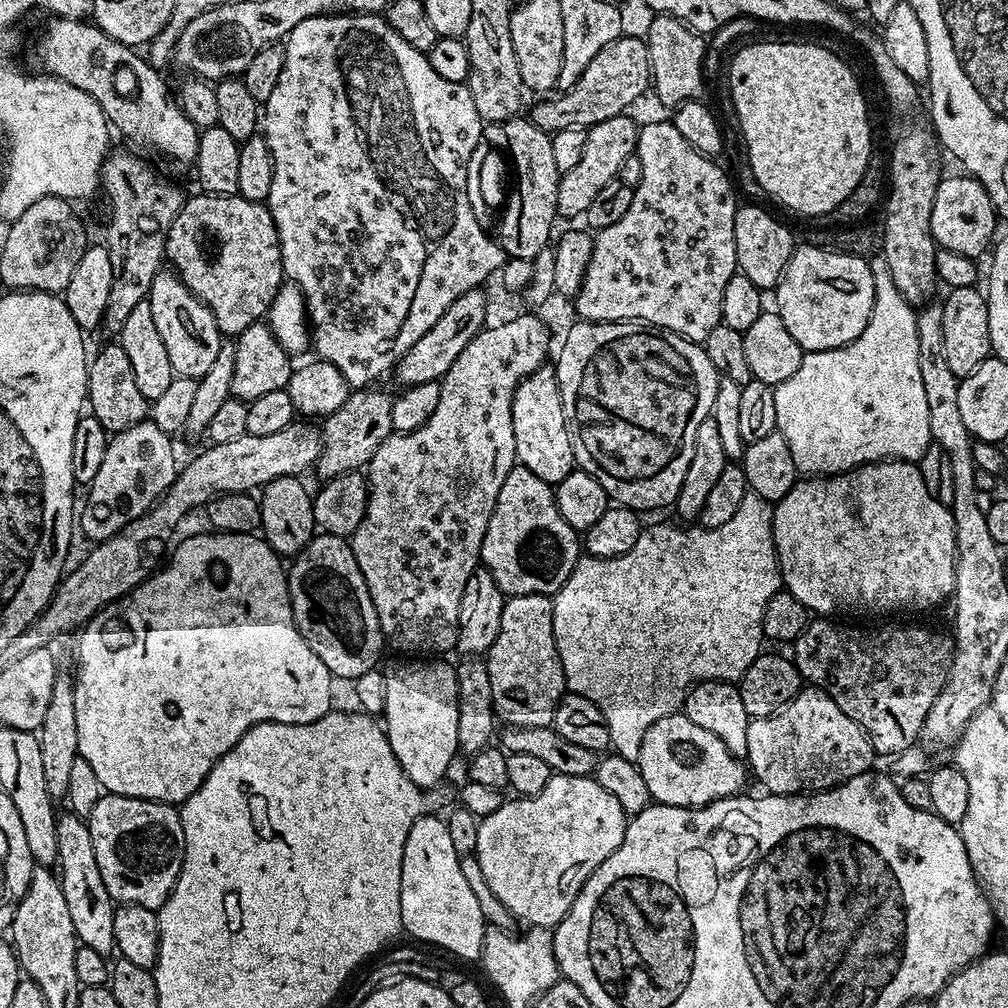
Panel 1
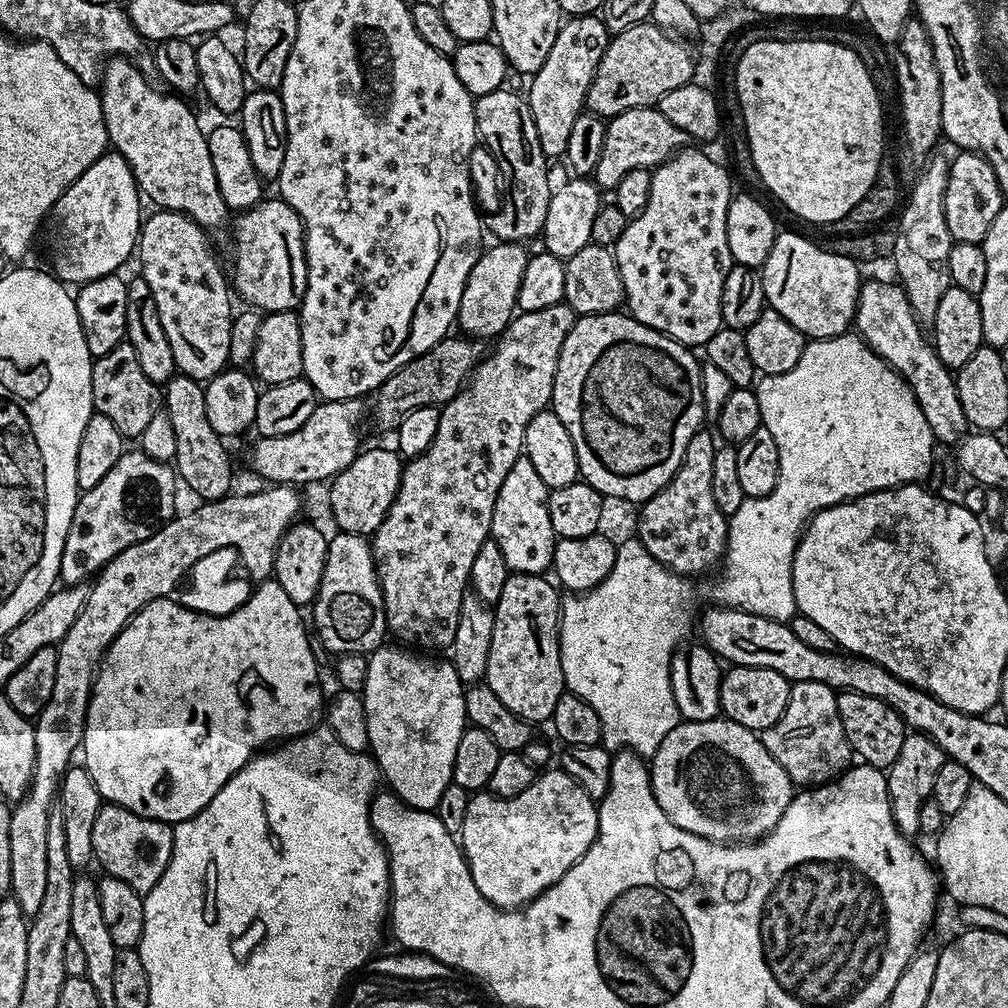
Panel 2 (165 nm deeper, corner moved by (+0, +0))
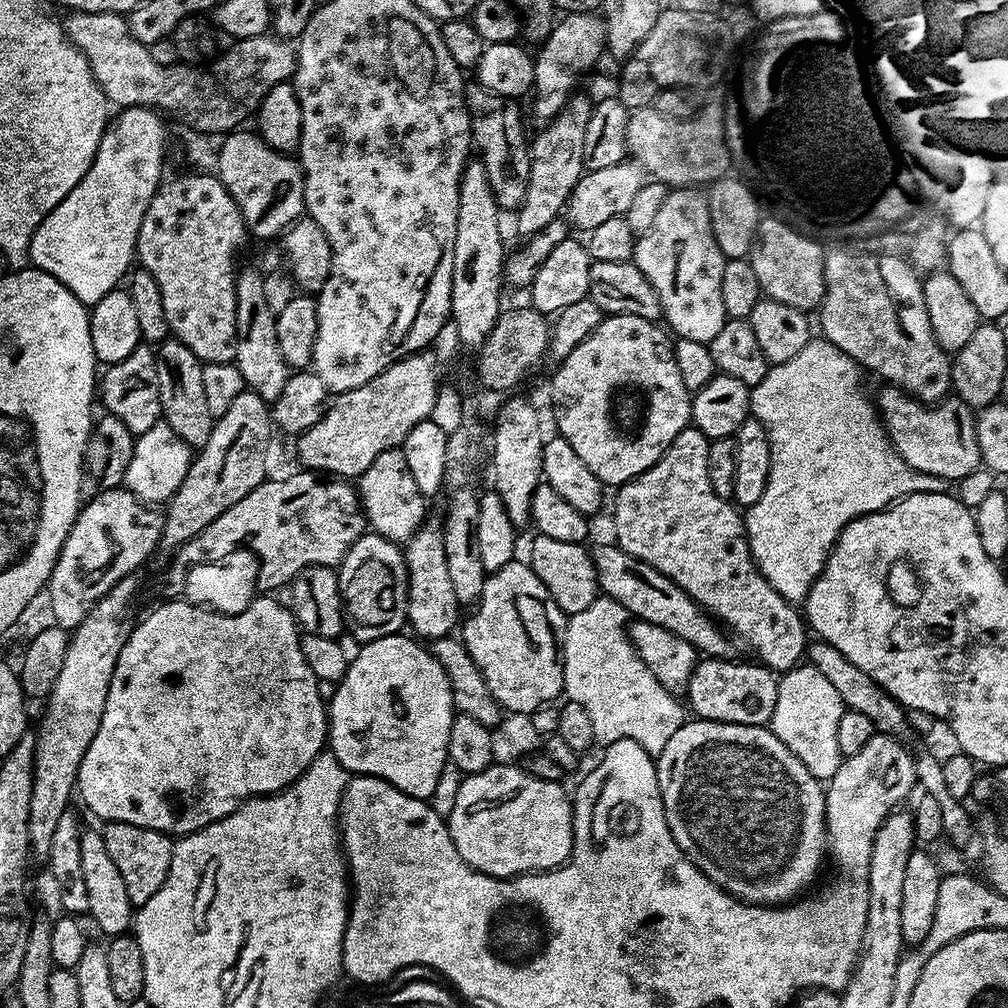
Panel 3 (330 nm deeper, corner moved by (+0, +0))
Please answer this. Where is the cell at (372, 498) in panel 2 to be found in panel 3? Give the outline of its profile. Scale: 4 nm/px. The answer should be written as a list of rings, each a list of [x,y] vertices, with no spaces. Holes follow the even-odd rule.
[[[403,447],[386,450],[378,454],[374,462],[370,462],[370,466],[358,477],[358,495],[360,505],[364,508],[367,527],[375,535],[393,540],[395,544],[403,545],[408,541],[426,519],[426,498],[410,475],[410,466],[406,466]]]

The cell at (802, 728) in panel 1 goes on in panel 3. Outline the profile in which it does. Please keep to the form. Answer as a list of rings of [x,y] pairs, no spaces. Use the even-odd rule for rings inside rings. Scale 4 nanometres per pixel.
[[[801,662],[795,668],[783,673],[778,680],[778,702],[774,702],[774,714],[770,721],[772,733],[814,774],[821,782],[832,779],[840,768],[842,759],[838,750],[838,722],[846,711],[838,690],[813,664]]]

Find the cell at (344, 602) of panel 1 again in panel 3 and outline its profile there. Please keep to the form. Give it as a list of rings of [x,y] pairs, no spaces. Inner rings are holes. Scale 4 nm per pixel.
[[[375,534],[360,536],[340,561],[338,575],[346,632],[356,642],[369,644],[371,640],[397,635],[405,627],[408,619],[408,567],[401,545]]]

